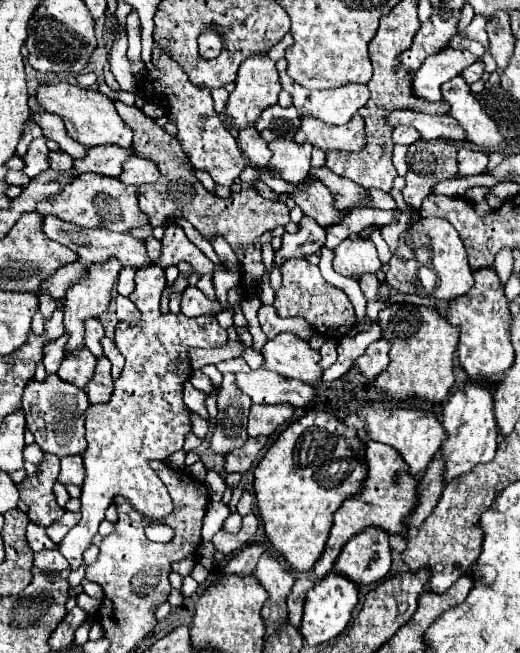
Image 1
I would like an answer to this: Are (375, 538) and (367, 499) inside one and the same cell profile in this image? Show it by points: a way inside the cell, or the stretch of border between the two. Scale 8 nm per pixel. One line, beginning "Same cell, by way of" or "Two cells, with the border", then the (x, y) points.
Two cells, with the border (333, 570), (343, 547), (351, 540), (351, 537), (358, 535), (361, 531), (368, 528), (379, 528), (390, 535)

